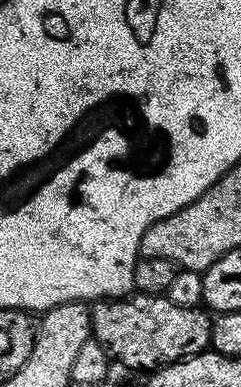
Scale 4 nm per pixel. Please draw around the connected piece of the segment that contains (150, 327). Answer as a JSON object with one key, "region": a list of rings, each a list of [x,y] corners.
{"region":[[[136,292],[127,298],[97,301],[91,312],[92,337],[106,348],[109,359],[117,358],[132,370],[158,370],[167,363],[203,354],[212,345],[213,319],[209,311],[200,306],[178,308],[166,296]]]}

